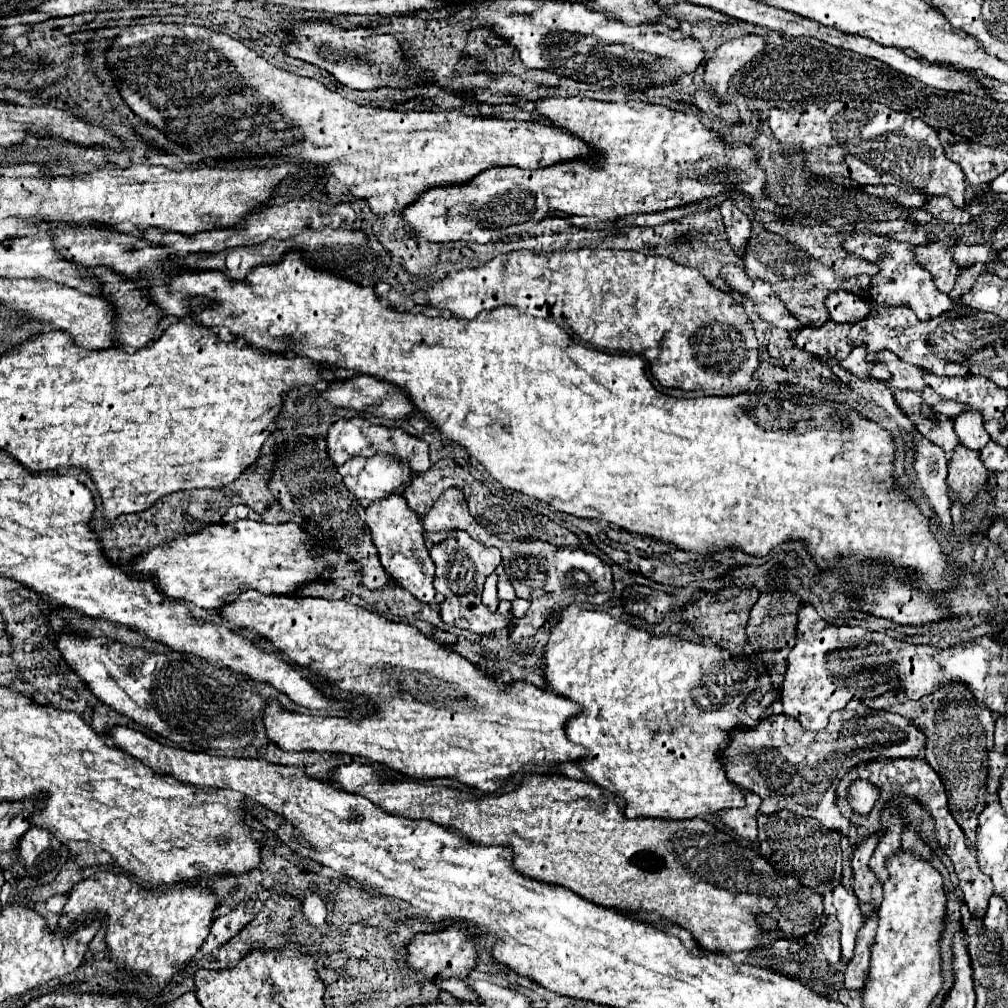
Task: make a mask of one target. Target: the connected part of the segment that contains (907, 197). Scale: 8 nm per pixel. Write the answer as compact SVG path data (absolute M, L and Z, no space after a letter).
M892 185L886 187L886 197L894 197L906 209L920 209L930 199L930 195L924 195L924 193L908 193L908 191L898 189L898 187L892 187Z

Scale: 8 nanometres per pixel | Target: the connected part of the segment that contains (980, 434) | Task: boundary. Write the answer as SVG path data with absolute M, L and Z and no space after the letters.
M966 411L966 413L958 415L956 417L956 433L960 437L960 443L974 451L980 451L990 441L990 435L984 429L980 411Z

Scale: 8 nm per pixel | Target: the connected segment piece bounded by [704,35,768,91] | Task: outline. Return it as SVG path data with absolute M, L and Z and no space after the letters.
M744 35L732 41L726 41L714 59L710 59L704 83L712 91L726 91L730 77L744 67L744 63L750 63L760 51L764 51L768 45L766 37L762 35Z

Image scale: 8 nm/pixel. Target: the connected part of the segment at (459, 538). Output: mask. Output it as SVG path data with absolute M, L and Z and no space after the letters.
M454 531L450 539L432 547L430 555L436 565L434 587L444 595L444 603L440 605L440 617L446 625L460 627L472 633L492 633L512 623L514 617L511 611L506 615L492 614L480 599L480 591L486 577L494 573L494 569L500 565L500 551L496 547L486 547L474 541L468 533Z

